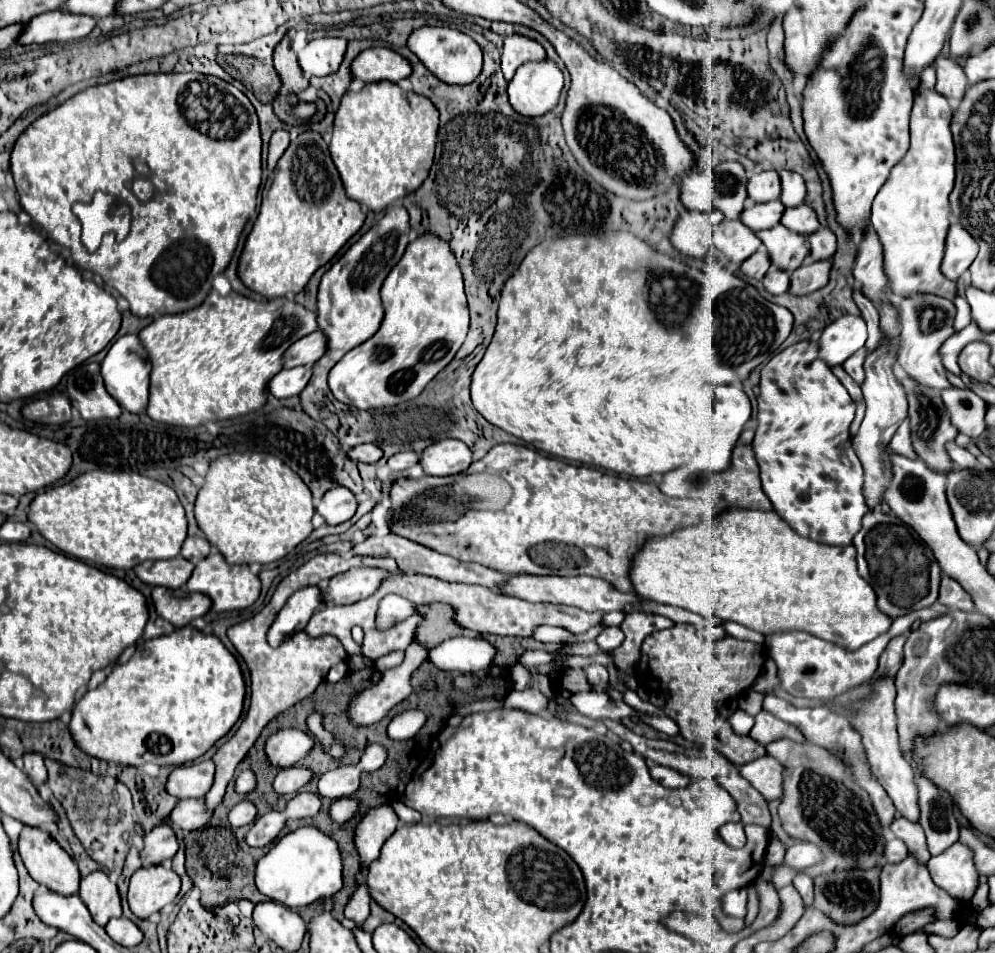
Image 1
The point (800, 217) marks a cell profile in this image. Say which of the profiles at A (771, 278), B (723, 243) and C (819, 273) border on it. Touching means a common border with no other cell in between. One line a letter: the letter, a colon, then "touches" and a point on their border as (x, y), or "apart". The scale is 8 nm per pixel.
A: apart
B: apart
C: apart

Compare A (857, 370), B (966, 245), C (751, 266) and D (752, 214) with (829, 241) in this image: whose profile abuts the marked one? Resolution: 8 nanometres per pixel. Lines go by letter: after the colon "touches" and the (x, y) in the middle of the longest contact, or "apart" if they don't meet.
A: apart
B: apart
C: apart
D: apart

